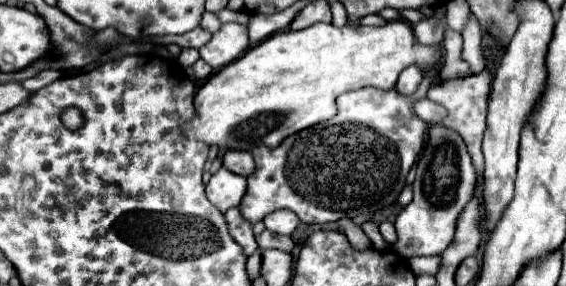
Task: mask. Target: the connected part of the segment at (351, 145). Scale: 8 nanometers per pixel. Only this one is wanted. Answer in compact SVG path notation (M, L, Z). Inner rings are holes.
M438 71L424 75L418 91L410 97L402 97L396 91L374 91L370 87L344 93L336 99L338 113L330 121L312 125L300 133L290 135L278 147L252 147L252 157L256 161L256 171L246 177L248 187L240 203L242 215L250 223L262 221L270 211L290 209L302 223L332 223L340 217L356 217L366 213L376 213L392 203L396 203L400 191L406 185L406 175L416 163L418 153L424 145L424 135L428 133L428 123L418 119L414 113L414 103L426 97Z

